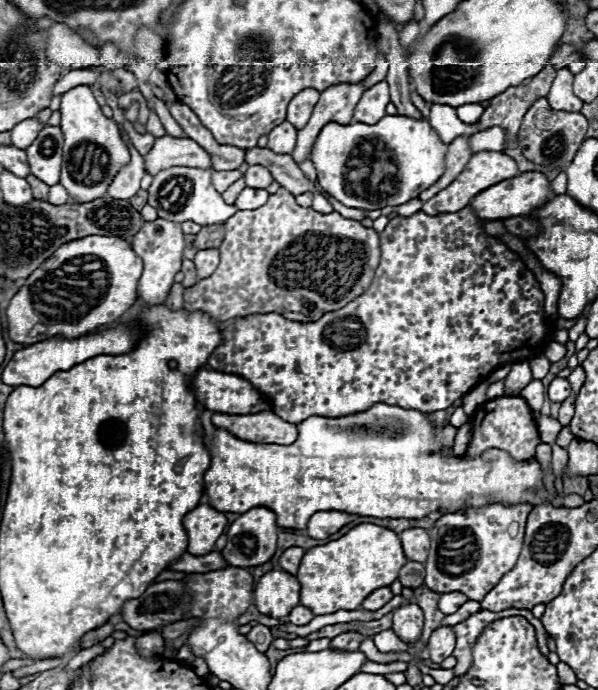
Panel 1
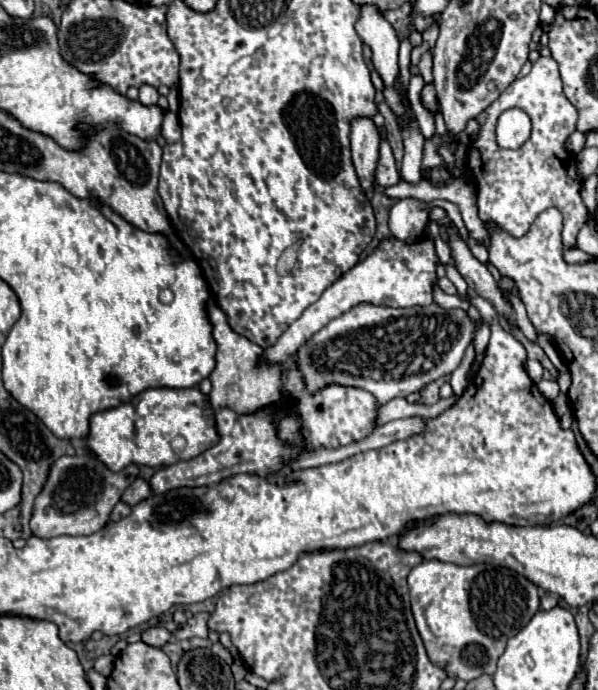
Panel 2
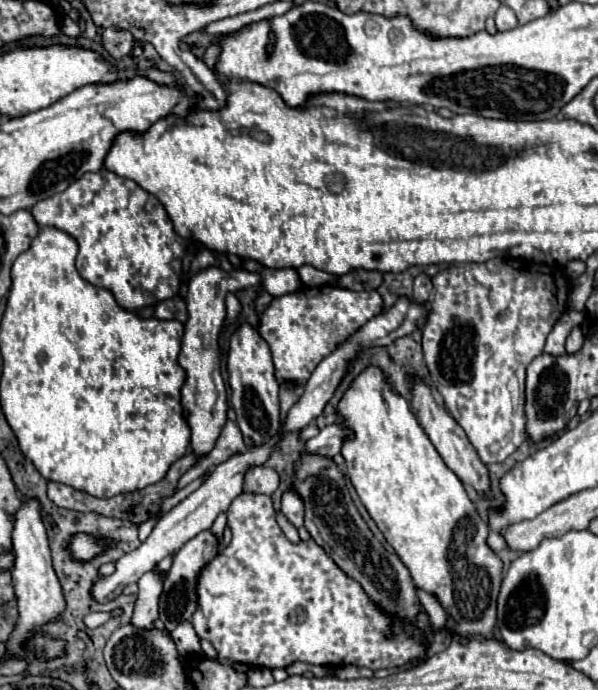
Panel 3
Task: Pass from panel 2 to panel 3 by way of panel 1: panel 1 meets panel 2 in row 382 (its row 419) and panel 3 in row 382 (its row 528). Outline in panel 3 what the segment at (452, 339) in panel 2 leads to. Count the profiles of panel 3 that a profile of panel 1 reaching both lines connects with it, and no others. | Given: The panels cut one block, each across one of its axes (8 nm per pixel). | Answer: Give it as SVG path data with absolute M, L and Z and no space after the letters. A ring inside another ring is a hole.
M316 286L274 298L262 314L258 330L272 350L276 378L304 384L322 358L380 312L382 298L376 290L354 292L340 286Z

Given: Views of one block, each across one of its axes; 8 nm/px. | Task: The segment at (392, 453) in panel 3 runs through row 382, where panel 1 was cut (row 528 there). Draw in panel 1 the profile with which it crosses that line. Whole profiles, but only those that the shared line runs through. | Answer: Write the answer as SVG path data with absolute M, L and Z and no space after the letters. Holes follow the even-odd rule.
M358 524L352 530L348 530L342 538L332 540L324 546L314 546L314 548L306 550L306 554L300 562L300 570L296 574L296 578L302 586L300 604L308 606L314 614L332 614L338 610L356 610L356 608L360 608L362 600L366 596L370 596L370 592L384 588L384 586L390 586L398 578L402 564L406 564L406 556L404 556L402 542L400 542L396 532L392 532L384 526L376 526L376 524Z

